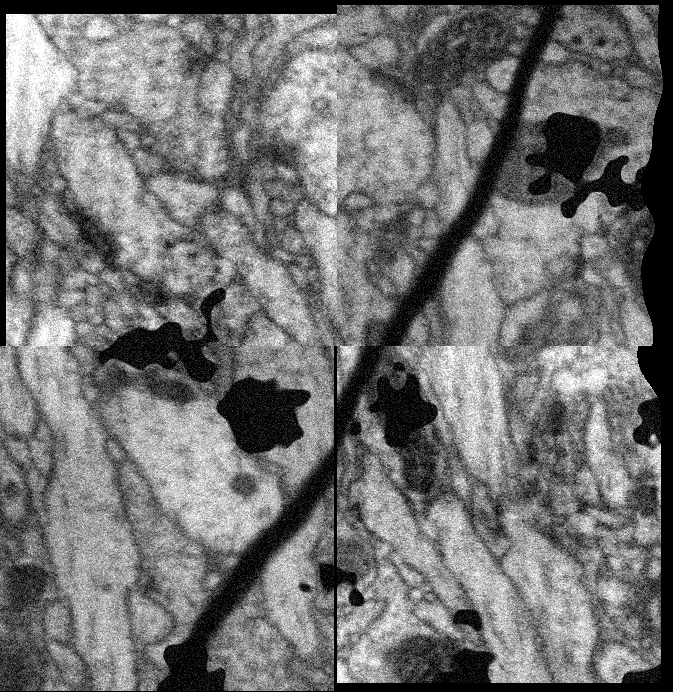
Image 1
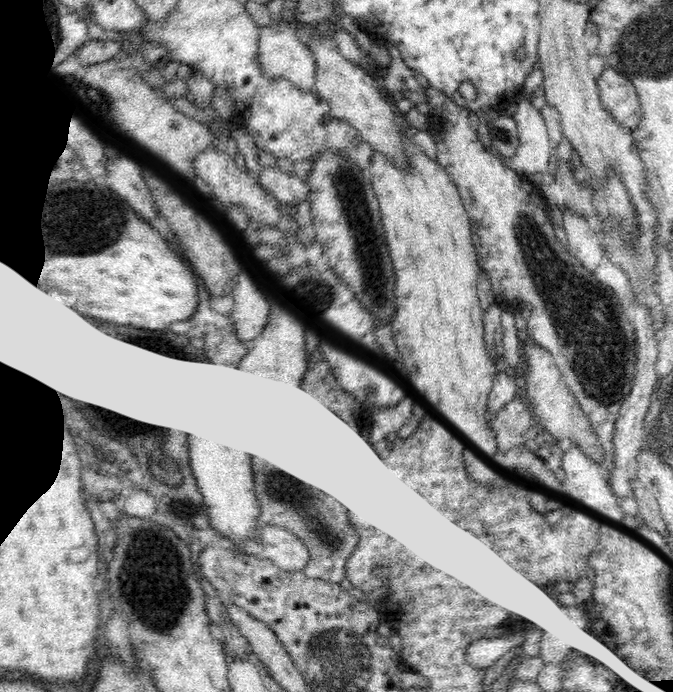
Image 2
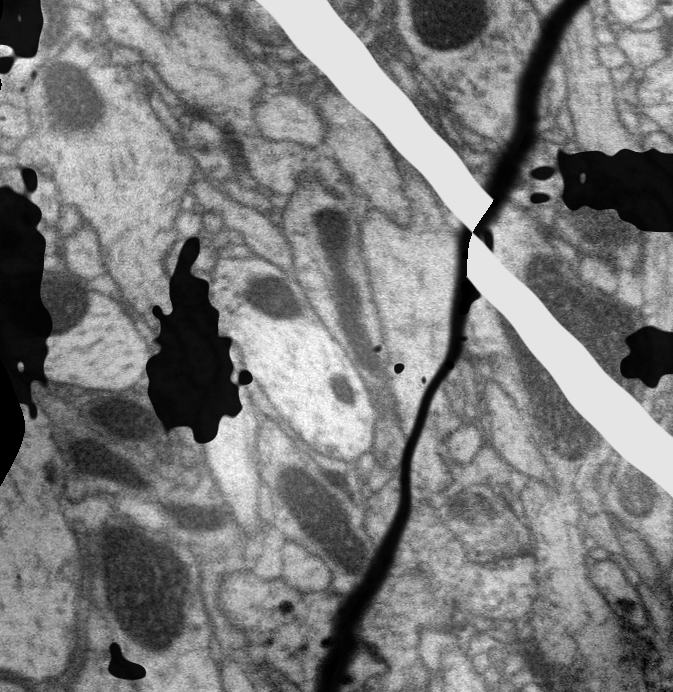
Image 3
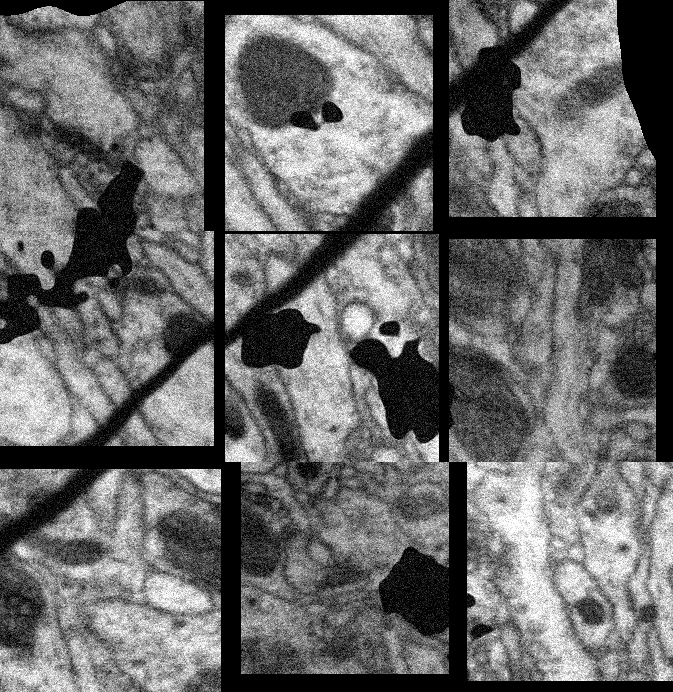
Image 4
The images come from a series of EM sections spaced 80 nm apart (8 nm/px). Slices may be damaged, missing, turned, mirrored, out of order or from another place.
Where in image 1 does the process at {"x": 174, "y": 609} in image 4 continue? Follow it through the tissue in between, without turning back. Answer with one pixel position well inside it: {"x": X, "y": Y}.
{"x": 151, "y": 622}

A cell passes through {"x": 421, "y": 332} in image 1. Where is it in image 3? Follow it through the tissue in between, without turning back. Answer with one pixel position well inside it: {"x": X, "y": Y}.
{"x": 596, "y": 273}

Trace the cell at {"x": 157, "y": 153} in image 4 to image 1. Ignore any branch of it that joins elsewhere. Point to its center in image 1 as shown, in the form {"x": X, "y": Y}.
{"x": 187, "y": 200}

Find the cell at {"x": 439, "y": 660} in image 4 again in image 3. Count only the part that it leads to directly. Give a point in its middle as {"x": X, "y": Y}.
{"x": 465, "y": 690}

